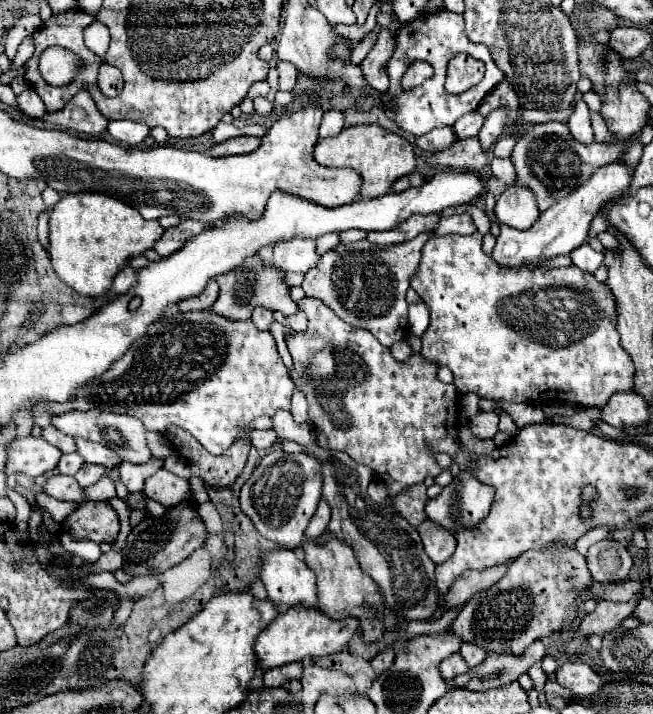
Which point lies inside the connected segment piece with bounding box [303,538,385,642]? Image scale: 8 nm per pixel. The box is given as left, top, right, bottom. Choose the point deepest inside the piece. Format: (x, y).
(343, 590)

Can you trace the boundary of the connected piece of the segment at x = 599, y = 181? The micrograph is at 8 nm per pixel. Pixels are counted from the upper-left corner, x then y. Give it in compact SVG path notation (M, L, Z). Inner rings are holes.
M613 162L611 166L607 164L607 166L599 168L595 172L595 176L591 176L591 180L581 184L575 192L571 192L559 204L545 210L541 214L541 218L529 230L517 230L517 228L501 226L501 234L499 234L497 244L491 252L493 260L501 268L521 268L521 266L541 268L543 262L549 262L561 254L571 254L575 248L585 244L585 240L589 236L591 220L595 218L599 208L605 202L625 194L631 176L633 176L633 172L629 168L625 168L621 162Z

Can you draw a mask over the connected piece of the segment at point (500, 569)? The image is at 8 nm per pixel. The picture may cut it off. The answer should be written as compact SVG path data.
M511 562L499 564L499 566L491 566L491 568L485 568L485 570L463 572L463 576L459 576L455 580L455 584L451 586L451 590L445 596L449 608L465 604L473 594L477 594L483 588L491 588L491 584L495 584L495 580L499 580L503 576L503 572L507 572L509 564Z

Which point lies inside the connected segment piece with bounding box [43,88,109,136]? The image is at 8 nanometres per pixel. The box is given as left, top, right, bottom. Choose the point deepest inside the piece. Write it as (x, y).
(80, 113)

